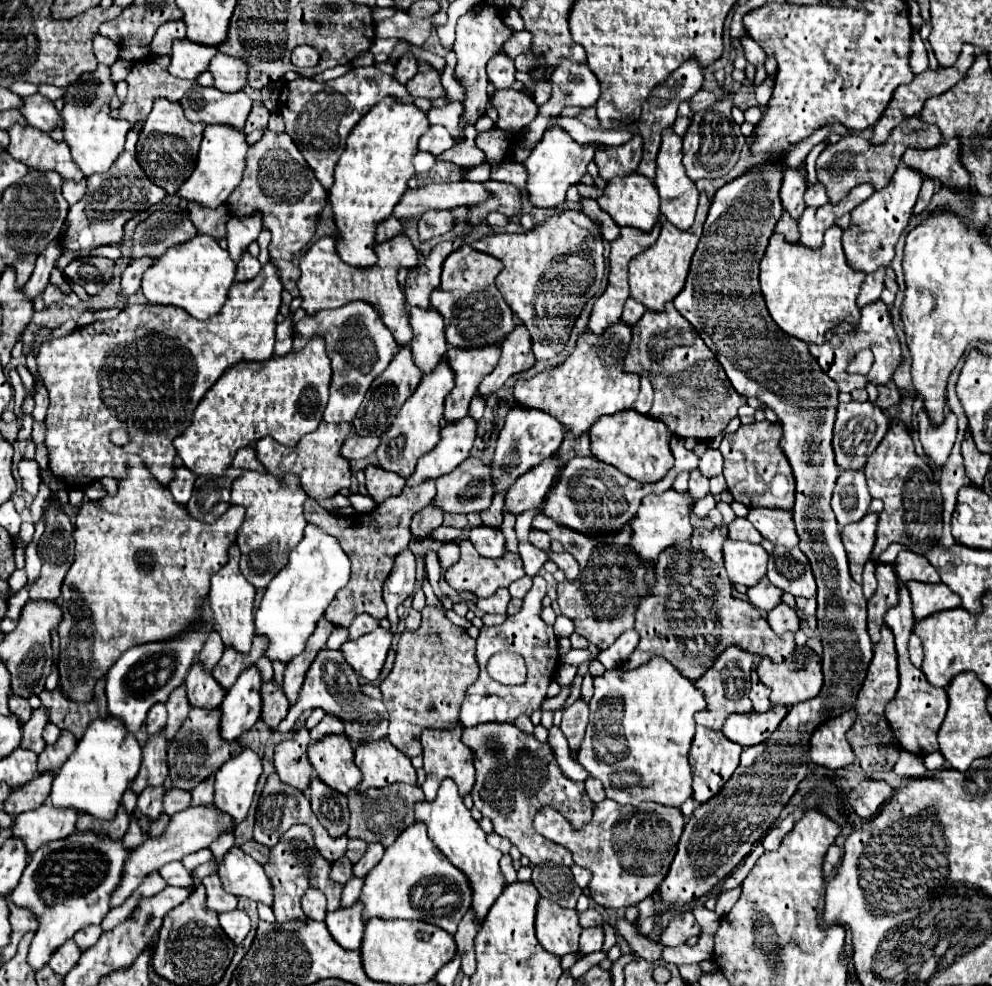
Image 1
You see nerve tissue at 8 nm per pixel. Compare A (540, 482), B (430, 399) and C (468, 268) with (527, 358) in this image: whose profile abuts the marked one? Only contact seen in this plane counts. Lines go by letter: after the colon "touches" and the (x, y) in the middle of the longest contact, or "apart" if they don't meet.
A: apart
B: apart
C: touches (508, 335)

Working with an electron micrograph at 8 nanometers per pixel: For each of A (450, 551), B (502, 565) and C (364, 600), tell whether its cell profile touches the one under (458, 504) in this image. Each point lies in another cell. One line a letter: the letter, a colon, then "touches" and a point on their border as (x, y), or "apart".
A: apart
B: apart
C: touches (435, 491)

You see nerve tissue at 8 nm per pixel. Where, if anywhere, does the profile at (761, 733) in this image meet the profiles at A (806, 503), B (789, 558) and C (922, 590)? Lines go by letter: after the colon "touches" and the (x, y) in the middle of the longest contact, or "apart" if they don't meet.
A: touches (771, 734)
B: apart
C: apart

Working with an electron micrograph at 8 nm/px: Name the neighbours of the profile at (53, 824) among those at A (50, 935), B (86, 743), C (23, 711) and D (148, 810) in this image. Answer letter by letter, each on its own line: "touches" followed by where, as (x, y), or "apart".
A: touches (52, 841)
B: touches (62, 808)
C: apart
D: apart

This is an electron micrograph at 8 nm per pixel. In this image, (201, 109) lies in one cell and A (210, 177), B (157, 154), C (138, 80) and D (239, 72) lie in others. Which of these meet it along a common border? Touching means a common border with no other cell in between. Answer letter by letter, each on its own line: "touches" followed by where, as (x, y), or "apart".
A: touches (225, 125)
B: touches (187, 118)
C: touches (186, 93)
D: touches (226, 92)

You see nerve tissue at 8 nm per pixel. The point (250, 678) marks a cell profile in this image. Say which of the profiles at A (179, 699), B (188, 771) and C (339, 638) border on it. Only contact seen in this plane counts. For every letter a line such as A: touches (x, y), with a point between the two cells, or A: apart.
A: apart
B: touches (219, 729)
C: apart

